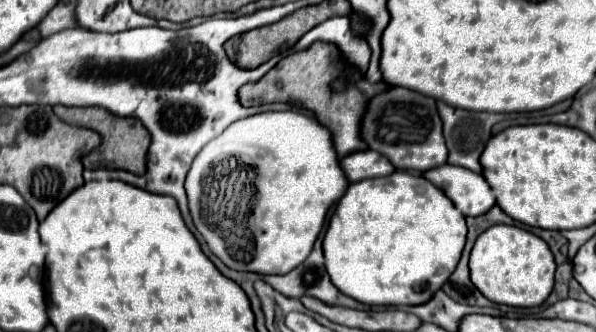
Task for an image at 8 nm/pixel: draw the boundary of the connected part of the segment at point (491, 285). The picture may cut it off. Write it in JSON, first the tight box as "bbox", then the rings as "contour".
{"bbox":[469,225,555,307],"contour":[[[493,225],[483,231],[471,251],[469,269],[475,287],[493,303],[511,307],[537,307],[541,305],[551,289],[555,275],[555,259],[551,249],[537,235],[513,227],[513,225]]]}

